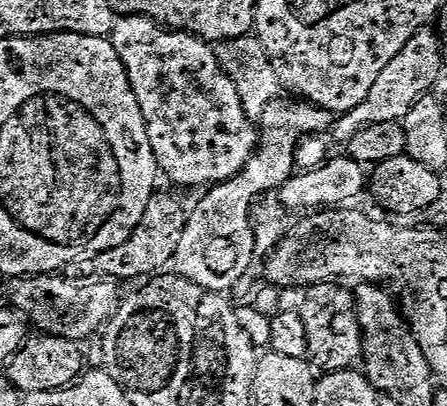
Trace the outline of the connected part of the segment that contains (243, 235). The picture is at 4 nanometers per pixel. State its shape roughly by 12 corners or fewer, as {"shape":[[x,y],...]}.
{"shape":[[276,99],[257,153],[190,195],[166,268],[220,293],[255,236],[237,187],[283,172],[281,137],[327,125],[320,106]]}

